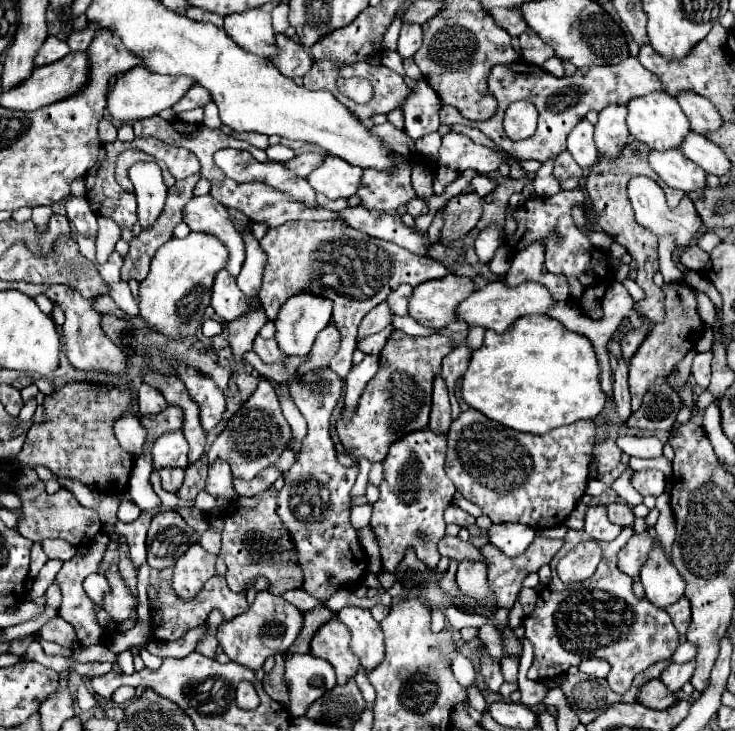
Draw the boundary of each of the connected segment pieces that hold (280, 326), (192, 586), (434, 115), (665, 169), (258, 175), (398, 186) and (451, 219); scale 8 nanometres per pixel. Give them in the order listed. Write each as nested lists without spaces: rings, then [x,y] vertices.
[[[297,294],[289,298],[275,320],[279,348],[287,356],[309,354],[317,334],[331,320],[331,308],[331,300],[315,294]]]
[[[193,544],[175,564],[173,588],[179,598],[193,598],[199,594],[203,584],[215,574],[217,556],[205,552],[199,544]]]
[[[425,80],[413,86],[411,96],[403,104],[405,132],[417,140],[425,134],[437,132],[439,128],[439,96]]]
[[[681,150],[667,152],[649,152],[649,164],[657,176],[671,188],[683,190],[685,194],[703,190],[707,186],[707,174],[695,162],[683,156]]]
[[[225,148],[215,154],[215,164],[235,182],[263,182],[291,194],[307,206],[317,206],[315,192],[309,182],[291,174],[283,162],[257,162],[249,152]]]
[[[395,156],[397,172],[385,174],[377,170],[365,170],[359,196],[363,198],[363,206],[369,210],[397,210],[399,206],[405,206],[411,198],[415,198],[413,186],[411,186],[411,164],[403,156]]]
[[[467,192],[455,196],[445,206],[445,226],[441,230],[441,240],[455,240],[465,236],[471,228],[477,226],[483,214],[483,200],[477,192]]]

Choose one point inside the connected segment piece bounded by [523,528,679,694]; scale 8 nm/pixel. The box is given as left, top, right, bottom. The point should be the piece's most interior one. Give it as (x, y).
(625, 630)

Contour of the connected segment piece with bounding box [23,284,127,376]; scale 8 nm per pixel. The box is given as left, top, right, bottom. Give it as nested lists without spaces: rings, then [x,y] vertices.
[[[25,284],[25,294],[47,294],[49,300],[65,310],[65,328],[61,330],[65,336],[65,356],[69,364],[77,370],[95,370],[95,372],[107,372],[107,374],[125,374],[127,372],[127,354],[119,350],[107,336],[103,336],[103,330],[99,326],[101,314],[97,314],[91,308],[91,300],[83,298],[79,292],[75,292],[69,286],[51,286],[51,284]]]

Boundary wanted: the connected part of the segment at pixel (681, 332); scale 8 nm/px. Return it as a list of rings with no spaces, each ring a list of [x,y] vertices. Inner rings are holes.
[[[681,282],[677,284],[665,284],[665,322],[655,324],[651,332],[647,334],[647,340],[639,346],[637,354],[631,358],[629,364],[629,392],[631,392],[631,408],[633,412],[641,406],[641,398],[647,392],[649,384],[655,382],[659,376],[669,376],[677,364],[683,360],[683,356],[695,346],[695,342],[701,338],[705,326],[697,314],[697,304],[695,304],[695,294],[683,286]]]

